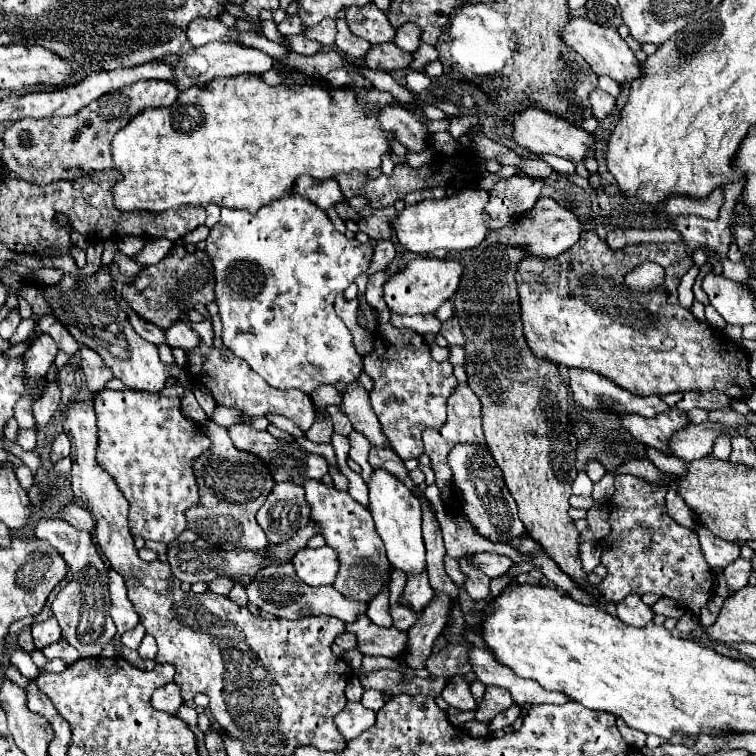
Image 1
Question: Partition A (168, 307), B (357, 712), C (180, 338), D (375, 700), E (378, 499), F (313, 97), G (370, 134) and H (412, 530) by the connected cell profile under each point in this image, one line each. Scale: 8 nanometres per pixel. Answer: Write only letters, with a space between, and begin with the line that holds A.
A
B
C
D
E H
F G

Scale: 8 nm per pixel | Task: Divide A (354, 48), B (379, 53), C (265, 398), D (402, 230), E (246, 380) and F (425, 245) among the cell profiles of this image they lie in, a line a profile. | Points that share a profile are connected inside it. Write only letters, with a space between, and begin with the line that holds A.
A
B
C E
D F

